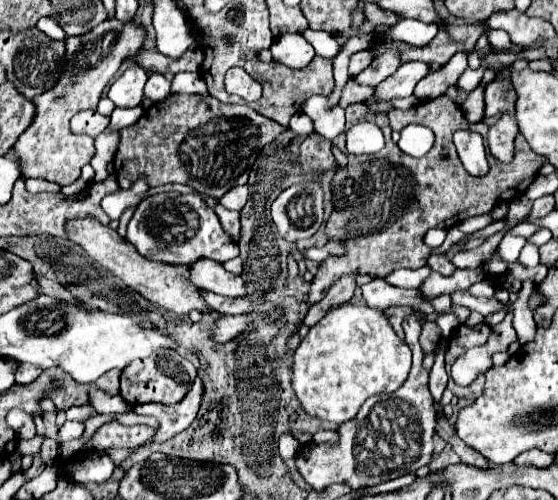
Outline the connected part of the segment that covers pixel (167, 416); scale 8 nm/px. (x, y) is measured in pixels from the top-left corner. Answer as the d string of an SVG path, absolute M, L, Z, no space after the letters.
M197 377L191 391L185 395L185 399L181 403L175 403L175 405L145 403L145 405L133 407L135 413L151 415L159 421L159 427L155 429L155 435L149 443L163 443L163 441L171 439L173 435L185 431L197 415L197 409L201 403L201 393L203 393L203 385L201 385L201 379Z

